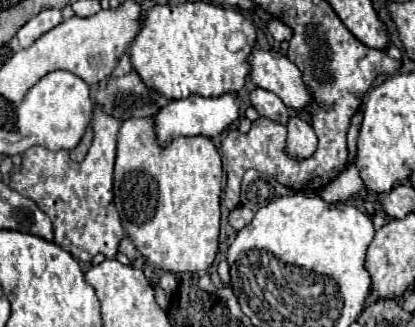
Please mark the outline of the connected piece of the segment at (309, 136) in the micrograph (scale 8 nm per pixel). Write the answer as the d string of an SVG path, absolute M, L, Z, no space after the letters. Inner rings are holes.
M294 115L290 117L288 121L288 153L296 155L296 157L310 157L317 149L318 139L316 139L316 133L312 129L312 125Z

